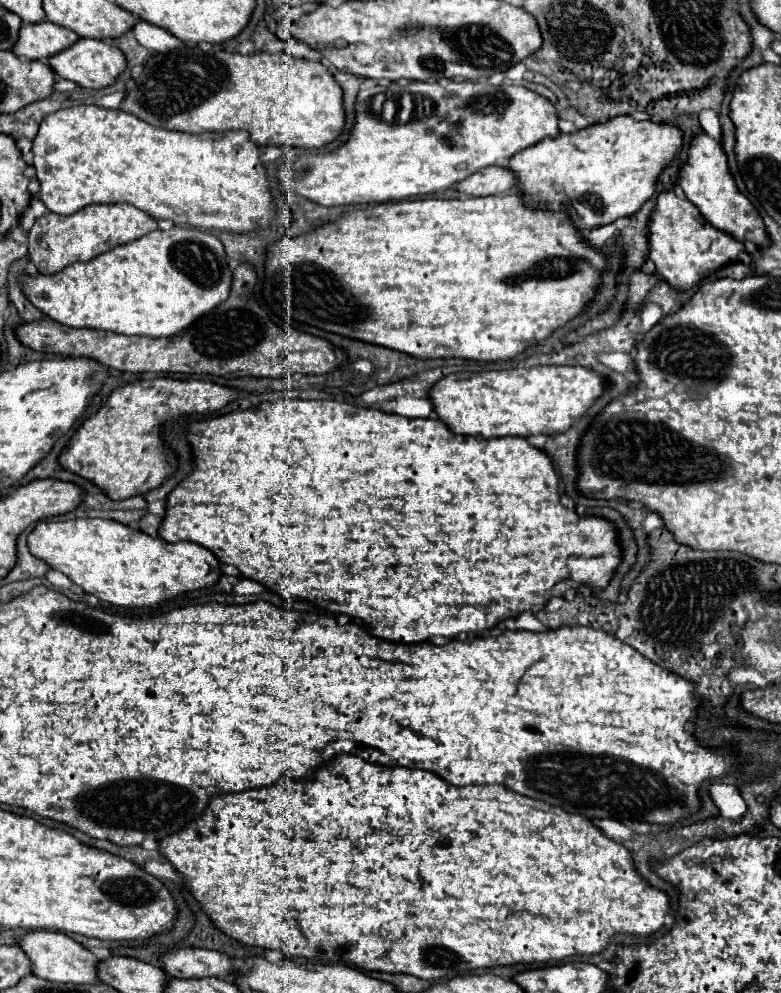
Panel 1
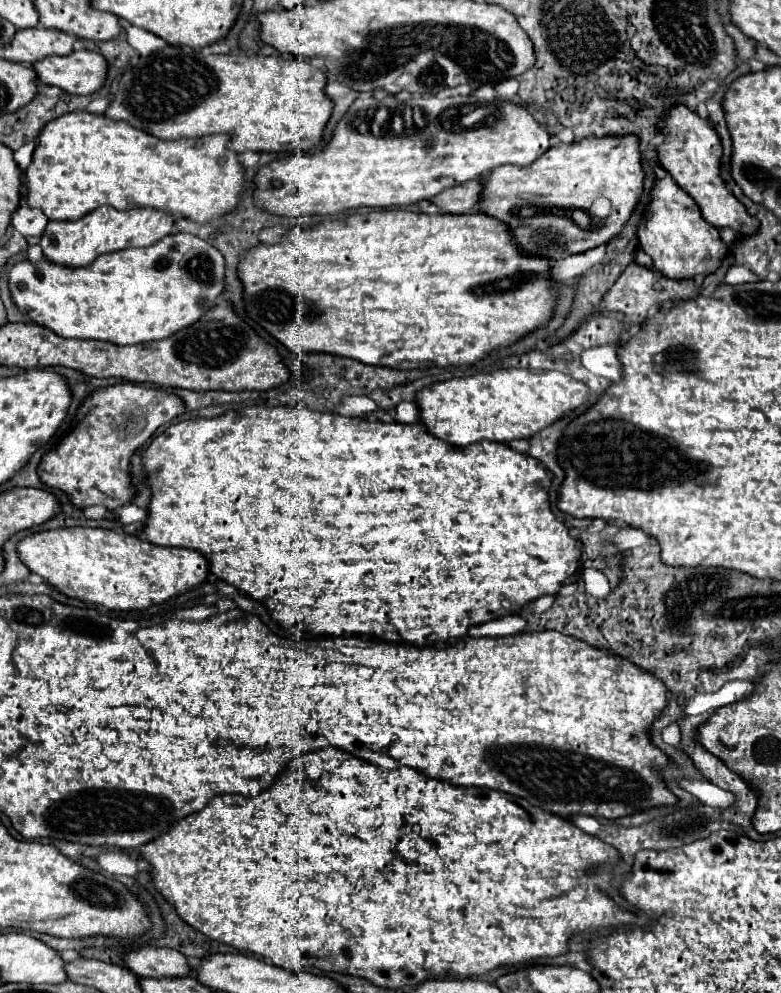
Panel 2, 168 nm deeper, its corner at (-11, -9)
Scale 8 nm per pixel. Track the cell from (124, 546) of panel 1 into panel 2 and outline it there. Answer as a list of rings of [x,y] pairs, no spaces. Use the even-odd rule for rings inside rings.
[[[55,528],[33,532],[17,544],[19,560],[29,568],[29,572],[41,576],[53,588],[57,588],[67,598],[77,598],[91,604],[101,604],[109,610],[141,610],[153,604],[161,604],[183,590],[205,582],[209,570],[203,554],[187,548],[163,548],[137,536],[123,534],[117,530],[103,528]]]

